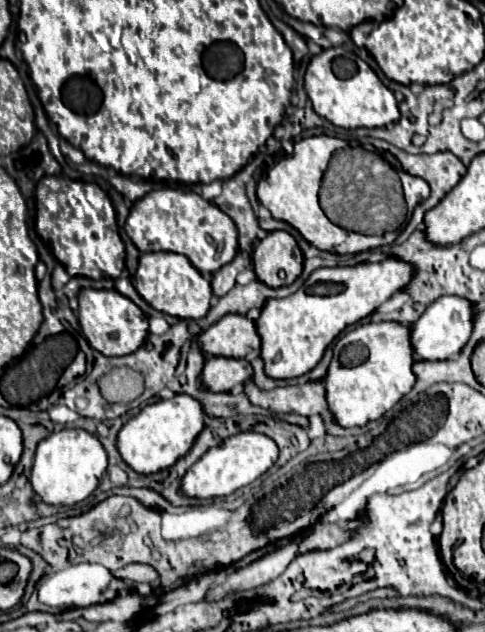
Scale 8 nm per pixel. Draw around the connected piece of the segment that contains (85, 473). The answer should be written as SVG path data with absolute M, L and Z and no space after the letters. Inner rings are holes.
M62 429L38 443L30 483L44 503L76 505L84 501L106 473L106 451L98 437L84 429Z

